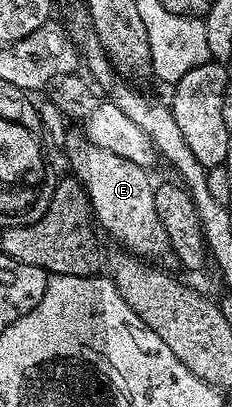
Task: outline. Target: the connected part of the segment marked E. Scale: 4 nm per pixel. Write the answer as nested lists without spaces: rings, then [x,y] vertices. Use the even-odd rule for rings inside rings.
[[[75,130],[64,140],[64,154],[71,168],[71,175],[78,179],[90,202],[91,213],[97,222],[124,247],[127,253],[161,267],[175,265],[174,253],[168,234],[154,211],[155,194],[149,171],[122,156],[113,155],[92,144],[81,131]]]

